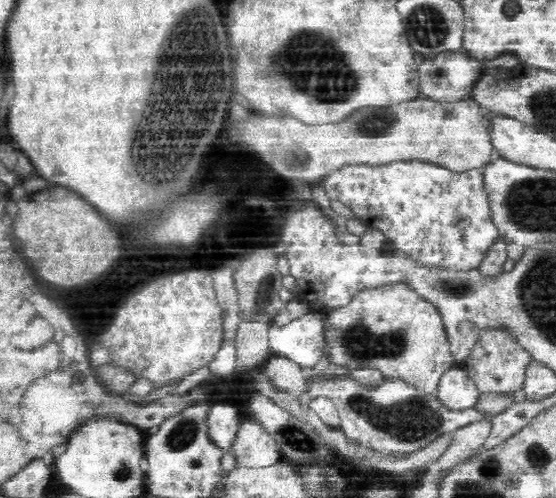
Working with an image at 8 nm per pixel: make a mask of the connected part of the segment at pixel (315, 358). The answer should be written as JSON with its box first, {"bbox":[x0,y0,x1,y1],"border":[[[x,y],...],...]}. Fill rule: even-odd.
{"bbox":[269,310,324,367],"border":[[[312,310],[281,327],[272,323],[269,342],[273,354],[302,367],[314,367],[324,356],[323,312]]]}

